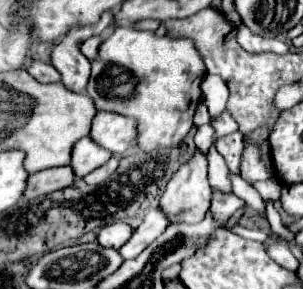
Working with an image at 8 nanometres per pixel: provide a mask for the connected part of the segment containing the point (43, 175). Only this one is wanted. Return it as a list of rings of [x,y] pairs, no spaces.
[[[60,166],[60,168],[46,168],[40,170],[36,174],[30,176],[28,182],[28,190],[24,198],[38,198],[38,196],[46,196],[50,192],[56,190],[64,190],[68,186],[72,186],[76,180],[76,174],[72,170],[72,166]]]

